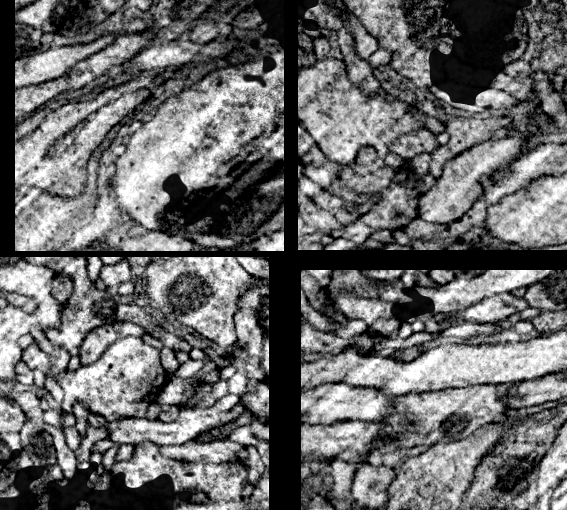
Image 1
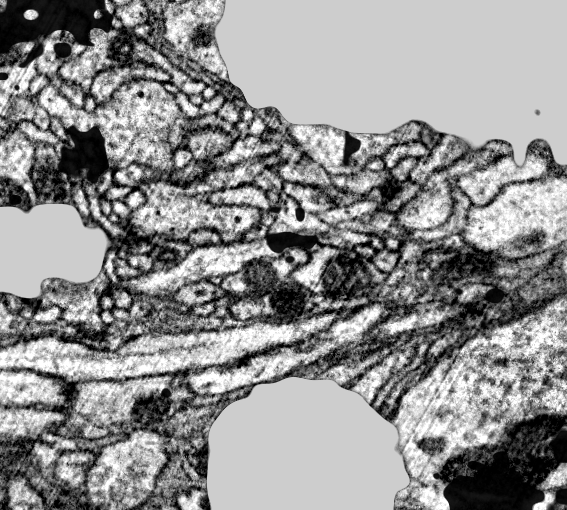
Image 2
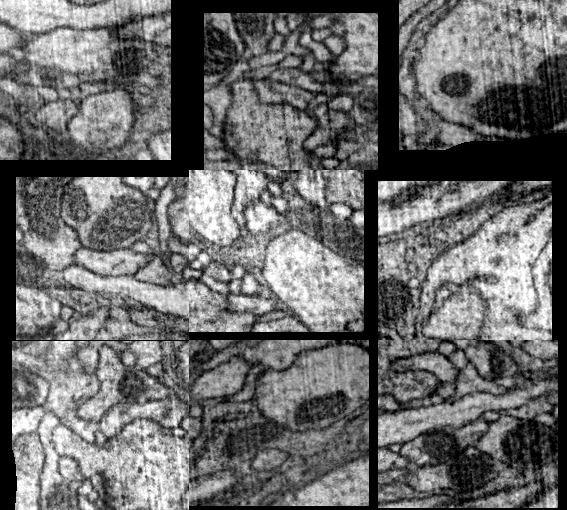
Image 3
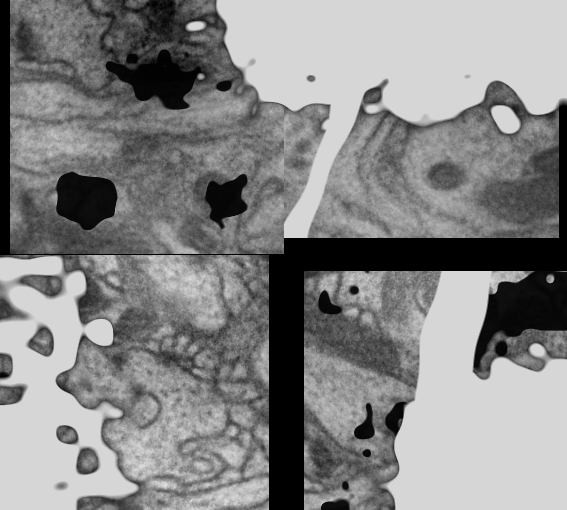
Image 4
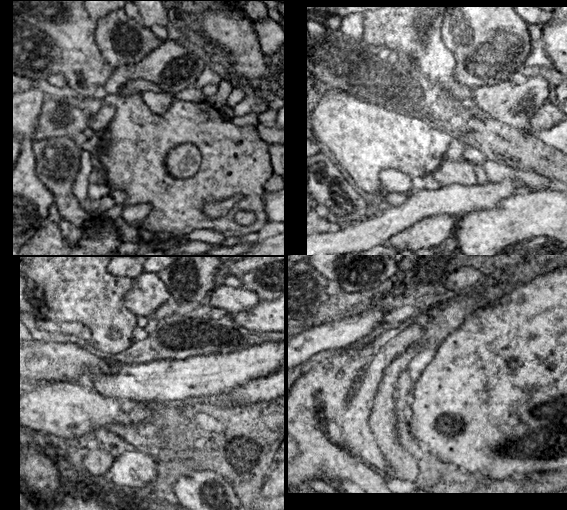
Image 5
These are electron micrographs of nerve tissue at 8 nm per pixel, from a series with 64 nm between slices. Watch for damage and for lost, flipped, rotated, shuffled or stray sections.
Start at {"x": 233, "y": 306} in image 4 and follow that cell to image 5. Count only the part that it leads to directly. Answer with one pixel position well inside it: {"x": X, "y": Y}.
{"x": 271, "y": 37}

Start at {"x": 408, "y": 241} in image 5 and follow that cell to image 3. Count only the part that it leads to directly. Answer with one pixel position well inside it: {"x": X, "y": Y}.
{"x": 228, "y": 379}

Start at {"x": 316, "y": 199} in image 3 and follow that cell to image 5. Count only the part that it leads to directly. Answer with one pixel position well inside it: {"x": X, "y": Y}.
{"x": 353, "y": 26}

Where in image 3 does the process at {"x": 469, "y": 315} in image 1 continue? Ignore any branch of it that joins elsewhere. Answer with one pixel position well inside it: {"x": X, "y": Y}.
{"x": 382, "y": 460}

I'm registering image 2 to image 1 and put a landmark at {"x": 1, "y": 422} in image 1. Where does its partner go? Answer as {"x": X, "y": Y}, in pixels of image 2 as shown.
{"x": 16, "y": 166}

